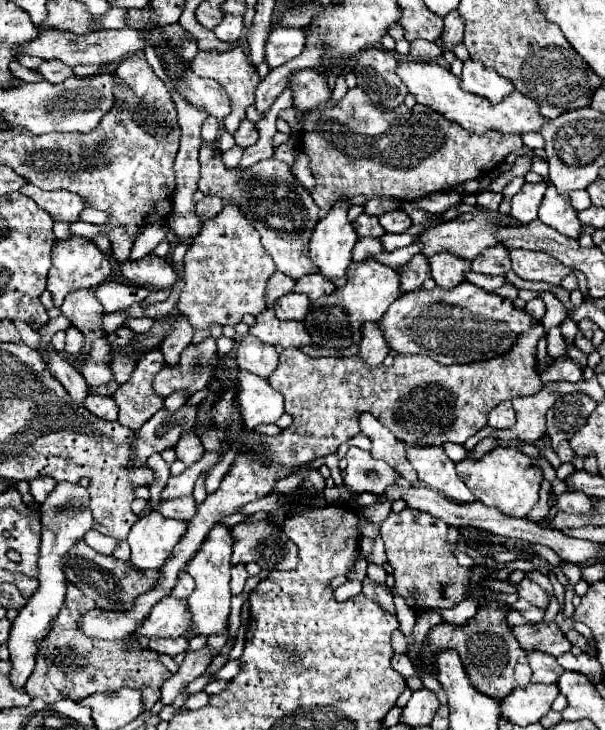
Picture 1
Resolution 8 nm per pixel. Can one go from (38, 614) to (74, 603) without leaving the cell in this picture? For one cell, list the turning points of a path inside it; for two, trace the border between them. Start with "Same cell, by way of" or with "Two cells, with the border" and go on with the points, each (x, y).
Two cells, with the border (23, 690), (29, 676), (31, 676), (35, 669), (39, 642), (49, 633), (53, 620), (55, 620), (64, 604), (66, 583), (68, 583)

